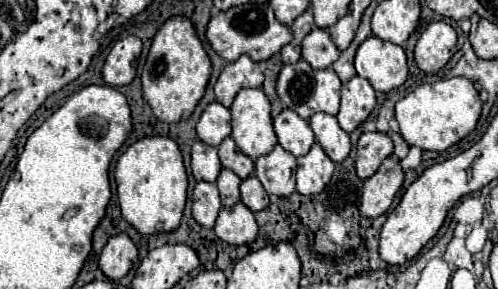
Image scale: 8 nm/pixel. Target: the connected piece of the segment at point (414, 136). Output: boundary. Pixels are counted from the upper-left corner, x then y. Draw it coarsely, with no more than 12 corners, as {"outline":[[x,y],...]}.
{"outline":[[462,76],[396,102],[410,146],[438,152],[476,128],[482,100]]}

